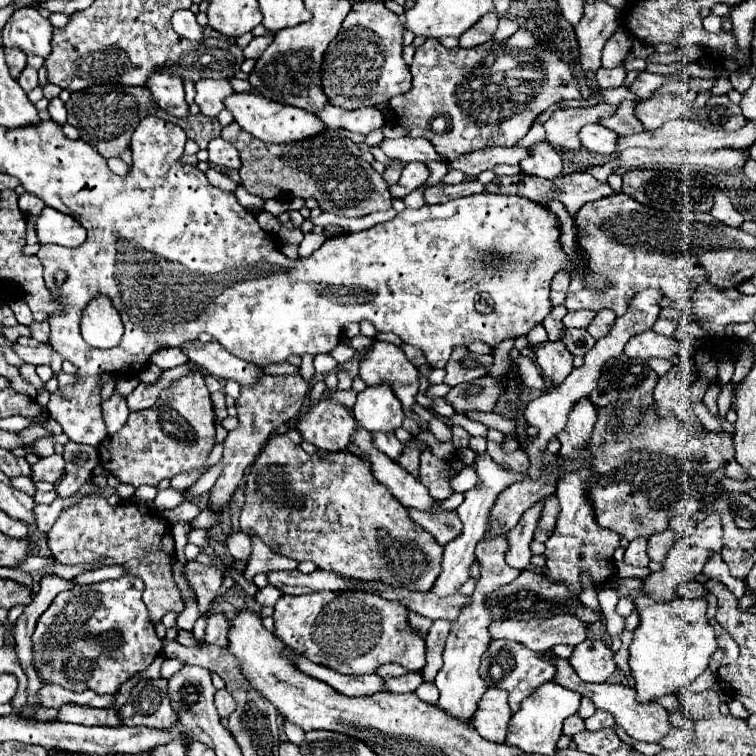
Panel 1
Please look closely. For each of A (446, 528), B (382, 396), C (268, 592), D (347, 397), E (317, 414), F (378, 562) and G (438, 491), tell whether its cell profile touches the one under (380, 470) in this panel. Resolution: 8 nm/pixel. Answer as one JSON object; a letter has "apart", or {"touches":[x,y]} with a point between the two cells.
{"A":{"touches":[426,511]},"B":{"touches":[363,428]},"C":"apart","D":"apart","E":{"touches":[352,438]},"F":{"touches":[377,479]},"G":{"touches":[426,489]}}

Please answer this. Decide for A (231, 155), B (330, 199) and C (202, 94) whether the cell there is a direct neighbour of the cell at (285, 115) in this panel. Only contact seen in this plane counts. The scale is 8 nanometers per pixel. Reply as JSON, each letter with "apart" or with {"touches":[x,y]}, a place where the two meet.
{"A":"apart","B":{"touches":[275,143]},"C":{"touches":[226,99]}}

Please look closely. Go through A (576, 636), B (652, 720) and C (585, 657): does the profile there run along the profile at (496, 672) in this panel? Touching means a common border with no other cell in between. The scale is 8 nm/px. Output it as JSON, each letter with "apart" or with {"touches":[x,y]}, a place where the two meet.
{"A":{"touches":[519,642]},"B":{"touches":[549,663]},"C":"apart"}

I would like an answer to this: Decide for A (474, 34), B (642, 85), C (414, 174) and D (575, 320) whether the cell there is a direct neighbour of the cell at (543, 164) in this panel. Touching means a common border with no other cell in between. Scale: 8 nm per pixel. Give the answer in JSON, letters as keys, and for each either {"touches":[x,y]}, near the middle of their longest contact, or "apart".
{"A":"apart","B":"apart","C":"apart","D":"apart"}

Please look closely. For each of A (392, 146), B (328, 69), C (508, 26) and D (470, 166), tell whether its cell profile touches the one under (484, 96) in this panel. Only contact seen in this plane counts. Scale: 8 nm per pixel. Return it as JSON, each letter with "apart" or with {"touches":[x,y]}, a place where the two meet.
{"A":{"touches":[431,144]},"B":{"touches":[409,89]},"C":{"touches":[505,39]},"D":{"touches":[480,148]}}

